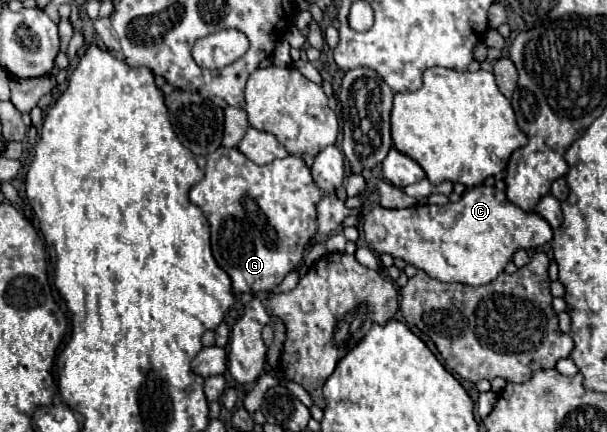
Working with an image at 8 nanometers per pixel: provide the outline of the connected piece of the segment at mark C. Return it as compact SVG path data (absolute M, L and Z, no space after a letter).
M477 185L463 193L461 201L447 203L443 207L439 205L415 205L407 209L385 209L381 205L369 209L363 215L363 231L365 241L369 247L381 255L389 253L391 257L401 257L407 263L415 265L417 269L423 269L429 277L443 281L443 283L465 283L465 285L485 285L491 283L503 269L507 267L509 259L517 249L537 249L551 241L553 231L549 227L549 239L547 239L547 221L541 219L541 215L527 213L521 207L513 205L507 195L495 187Z

